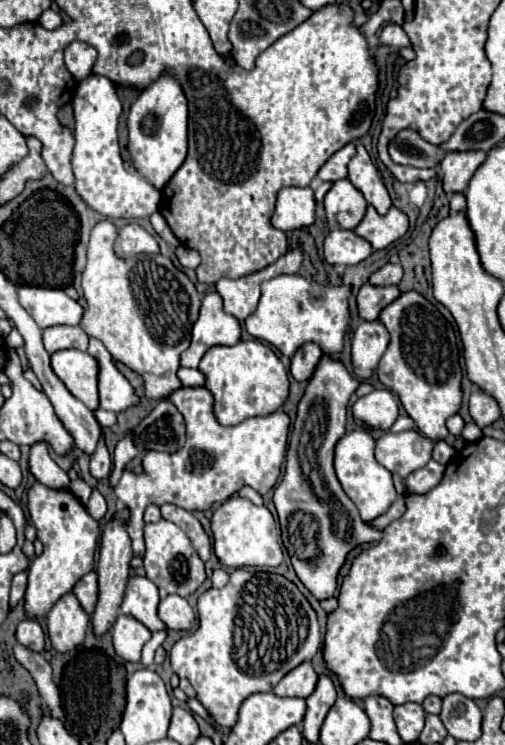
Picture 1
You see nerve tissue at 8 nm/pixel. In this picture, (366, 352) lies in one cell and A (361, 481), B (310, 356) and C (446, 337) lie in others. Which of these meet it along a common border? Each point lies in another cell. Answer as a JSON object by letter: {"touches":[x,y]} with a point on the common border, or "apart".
{"A":"apart","B":"apart","C":{"touches":[388,342]}}

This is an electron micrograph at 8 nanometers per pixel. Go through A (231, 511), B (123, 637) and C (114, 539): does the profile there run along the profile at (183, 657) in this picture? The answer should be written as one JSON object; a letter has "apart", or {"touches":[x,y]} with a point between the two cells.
{"A":{"touches":[247,567]},"B":"apart","C":"apart"}

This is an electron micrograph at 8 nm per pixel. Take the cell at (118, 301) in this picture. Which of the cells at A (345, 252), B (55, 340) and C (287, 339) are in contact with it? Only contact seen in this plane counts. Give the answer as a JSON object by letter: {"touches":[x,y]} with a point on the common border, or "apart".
{"A":"apart","B":{"touches":[84,330]},"C":"apart"}

